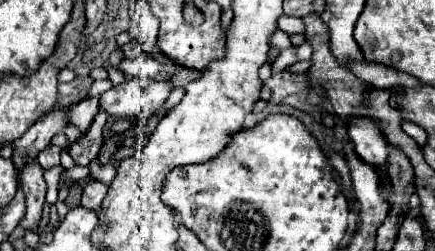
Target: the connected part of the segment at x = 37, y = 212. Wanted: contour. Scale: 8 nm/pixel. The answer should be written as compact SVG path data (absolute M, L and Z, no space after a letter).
M27 158L27 162L23 164L23 168L19 172L19 180L21 180L21 188L25 192L25 204L27 204L27 212L21 220L21 226L25 230L31 230L41 220L43 206L45 206L45 192L47 192L43 168L39 166L39 162L35 158Z

